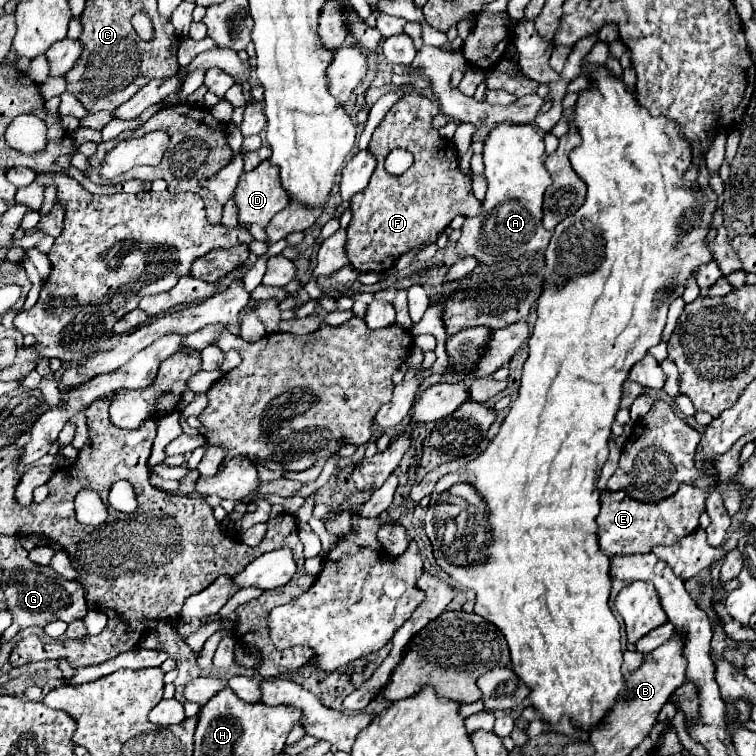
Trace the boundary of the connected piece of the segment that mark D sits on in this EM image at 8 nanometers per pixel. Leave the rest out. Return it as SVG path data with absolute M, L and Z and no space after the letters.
M269 160L251 172L243 172L233 200L237 204L239 224L259 224L263 228L289 204L289 196L279 182L277 166Z

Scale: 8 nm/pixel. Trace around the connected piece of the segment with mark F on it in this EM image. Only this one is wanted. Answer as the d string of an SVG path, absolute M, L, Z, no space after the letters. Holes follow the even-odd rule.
M411 92L395 102L375 128L369 152L377 160L377 168L369 186L351 198L353 220L347 228L345 252L355 270L387 272L407 250L419 244L433 244L457 214L477 216L483 212L481 202L471 192L471 180L459 170L455 144L449 144L431 126L437 114L437 102L419 92ZM395 148L405 148L415 156L413 166L401 176L389 174L383 166L387 154Z

